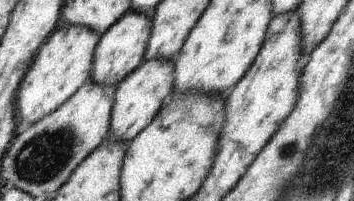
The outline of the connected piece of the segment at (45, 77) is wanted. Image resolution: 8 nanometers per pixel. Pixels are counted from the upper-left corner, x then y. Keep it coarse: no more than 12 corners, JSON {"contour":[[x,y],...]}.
{"contour":[[62,24],[41,46],[19,119],[51,115],[93,76],[101,34]]}

